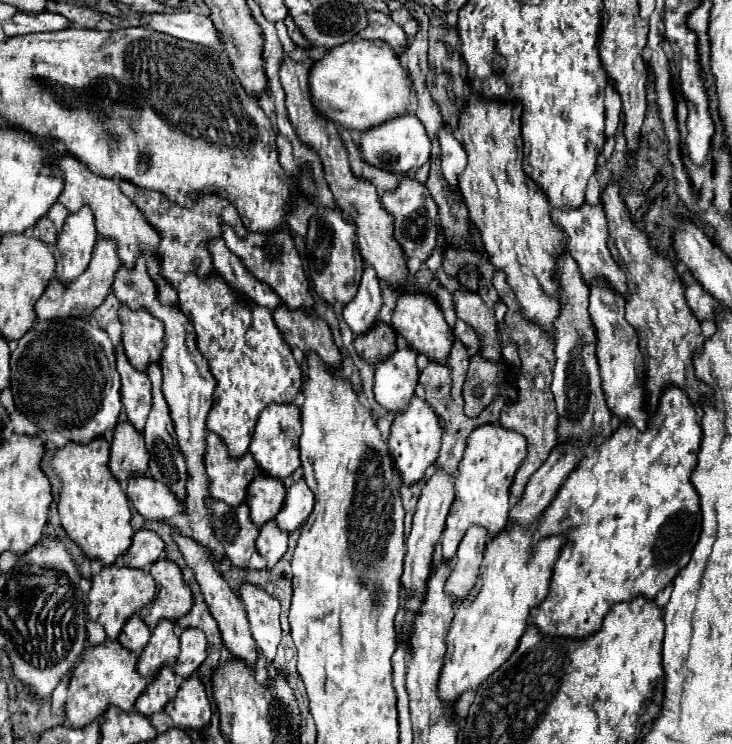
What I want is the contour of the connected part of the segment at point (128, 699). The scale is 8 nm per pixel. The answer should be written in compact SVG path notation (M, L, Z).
M104 641L92 649L86 649L80 655L80 661L74 669L74 677L68 685L68 699L66 699L66 719L74 727L84 727L90 721L96 721L104 715L110 705L120 707L122 711L130 711L146 689L146 679L136 671L138 657L124 649L118 641Z

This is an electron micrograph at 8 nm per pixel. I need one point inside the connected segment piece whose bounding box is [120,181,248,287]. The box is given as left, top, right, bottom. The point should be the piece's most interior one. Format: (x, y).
(186, 233)

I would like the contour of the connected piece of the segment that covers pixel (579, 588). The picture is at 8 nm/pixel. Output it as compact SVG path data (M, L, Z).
M668 389L668 393L664 393L664 397L660 399L658 411L648 419L648 429L646 431L636 431L636 427L630 425L620 425L618 431L614 431L608 439L604 439L592 453L584 455L576 469L568 475L568 481L564 481L564 485L560 485L554 501L546 507L546 511L540 517L540 525L536 531L536 539L544 539L548 535L562 535L566 539L566 543L560 549L560 555L554 563L554 573L550 577L550 591L546 595L546 599L540 603L538 609L532 611L530 623L540 629L540 633L548 635L548 637L576 637L576 639L584 639L592 633L596 633L600 629L600 623L606 615L606 611L622 601L632 601L636 597L646 597L646 599L654 599L666 585L670 585L674 581L674 577L686 567L686 563L690 561L692 549L698 541L700 535L700 525L702 525L702 517L700 517L700 499L696 489L690 483L690 473L696 467L696 453L702 441L702 429L696 421L696 409L692 409L692 405L688 405L688 397L684 397L684 393L680 393L680 389Z

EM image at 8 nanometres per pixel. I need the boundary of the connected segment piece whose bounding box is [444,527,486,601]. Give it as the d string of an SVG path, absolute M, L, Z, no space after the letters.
M480 527L468 529L468 533L462 537L444 589L454 601L464 601L472 591L472 587L476 585L478 569L484 557L484 547L486 547L486 533Z

